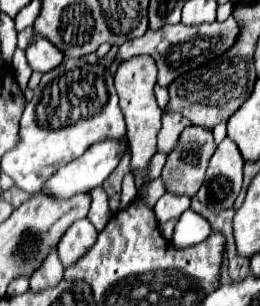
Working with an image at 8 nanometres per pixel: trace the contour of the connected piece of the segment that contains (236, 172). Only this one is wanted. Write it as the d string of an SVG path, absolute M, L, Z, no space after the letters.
M224 138L210 158L204 184L196 194L198 200L216 214L232 208L242 188L242 166L244 160L238 146L230 138Z

